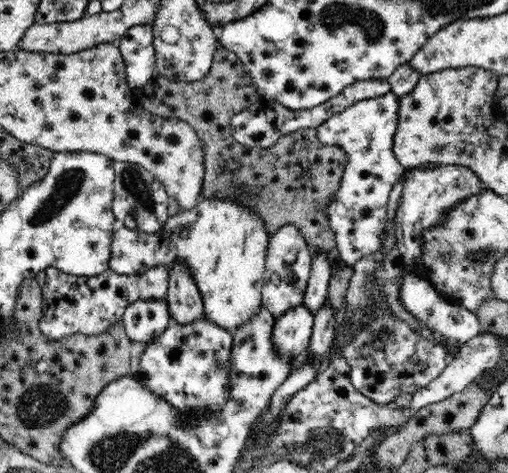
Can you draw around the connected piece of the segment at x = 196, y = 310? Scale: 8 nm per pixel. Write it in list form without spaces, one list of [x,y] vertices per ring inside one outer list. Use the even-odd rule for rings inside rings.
[[[175,262],[169,268],[167,305],[171,320],[177,325],[189,325],[204,317],[204,305],[198,286],[189,269]]]

